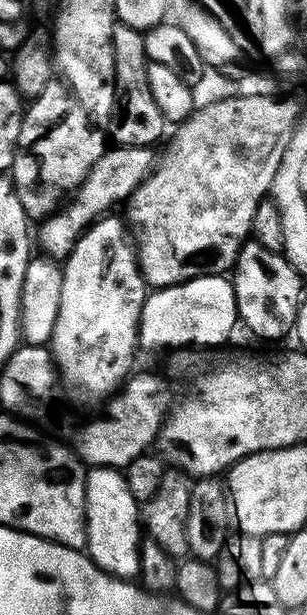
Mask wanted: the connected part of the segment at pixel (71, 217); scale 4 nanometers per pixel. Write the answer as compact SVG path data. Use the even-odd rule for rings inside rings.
M110 147L98 156L90 165L83 184L79 188L71 205L59 211L45 221L41 228L41 240L49 252L56 252L56 257L65 256L73 248L81 233L101 212L128 199L132 187L139 184L153 158L154 149L143 147Z

